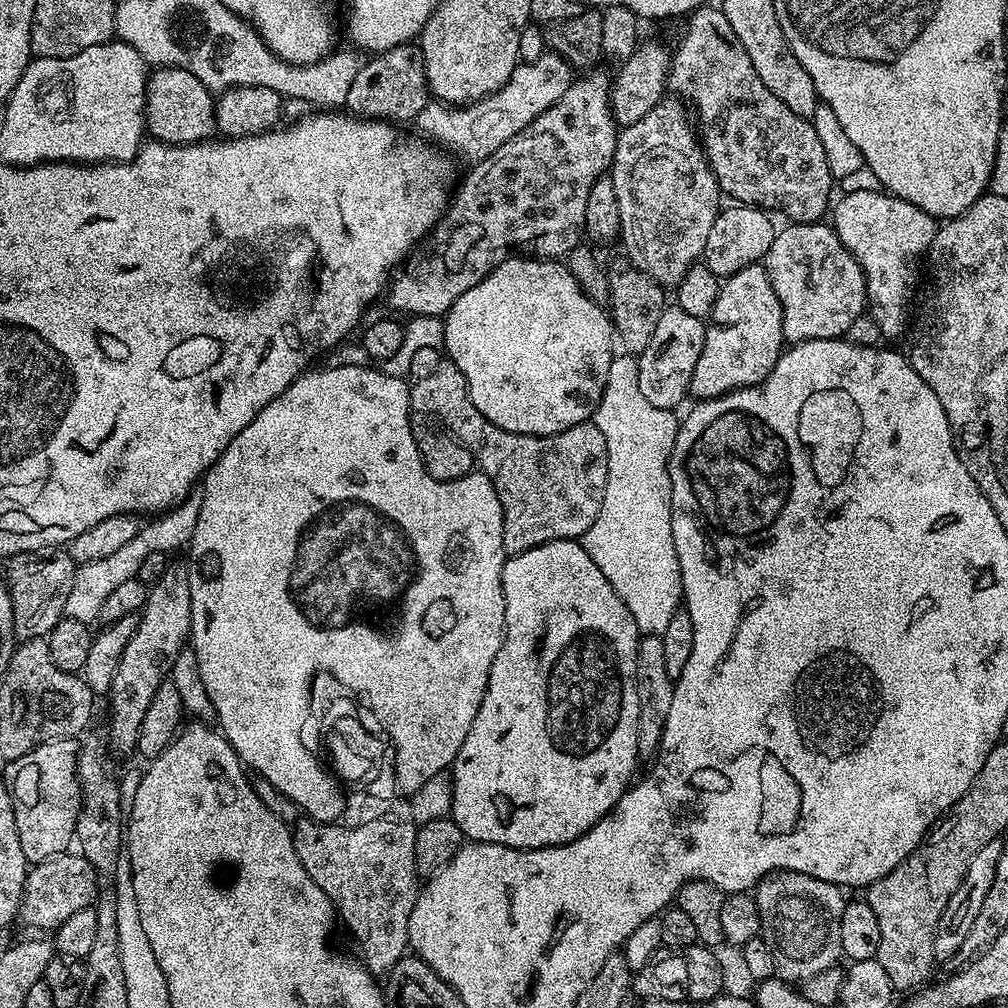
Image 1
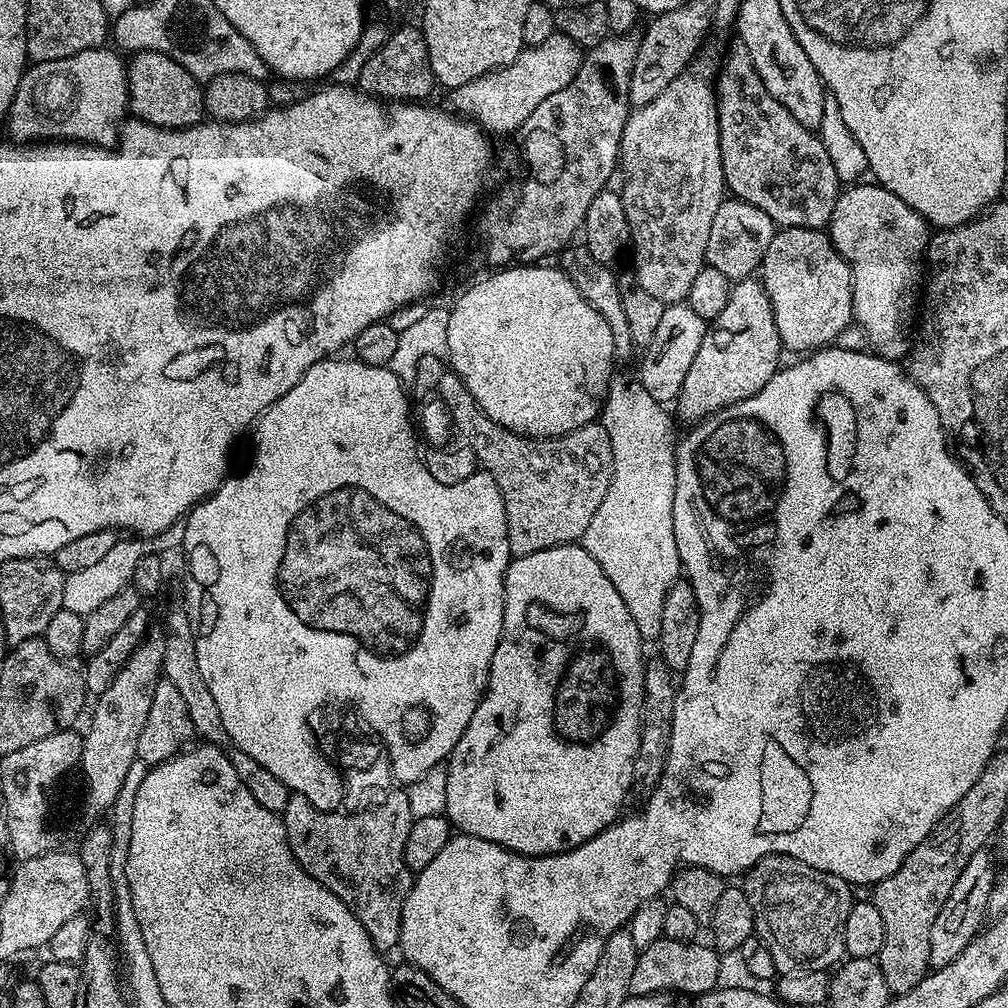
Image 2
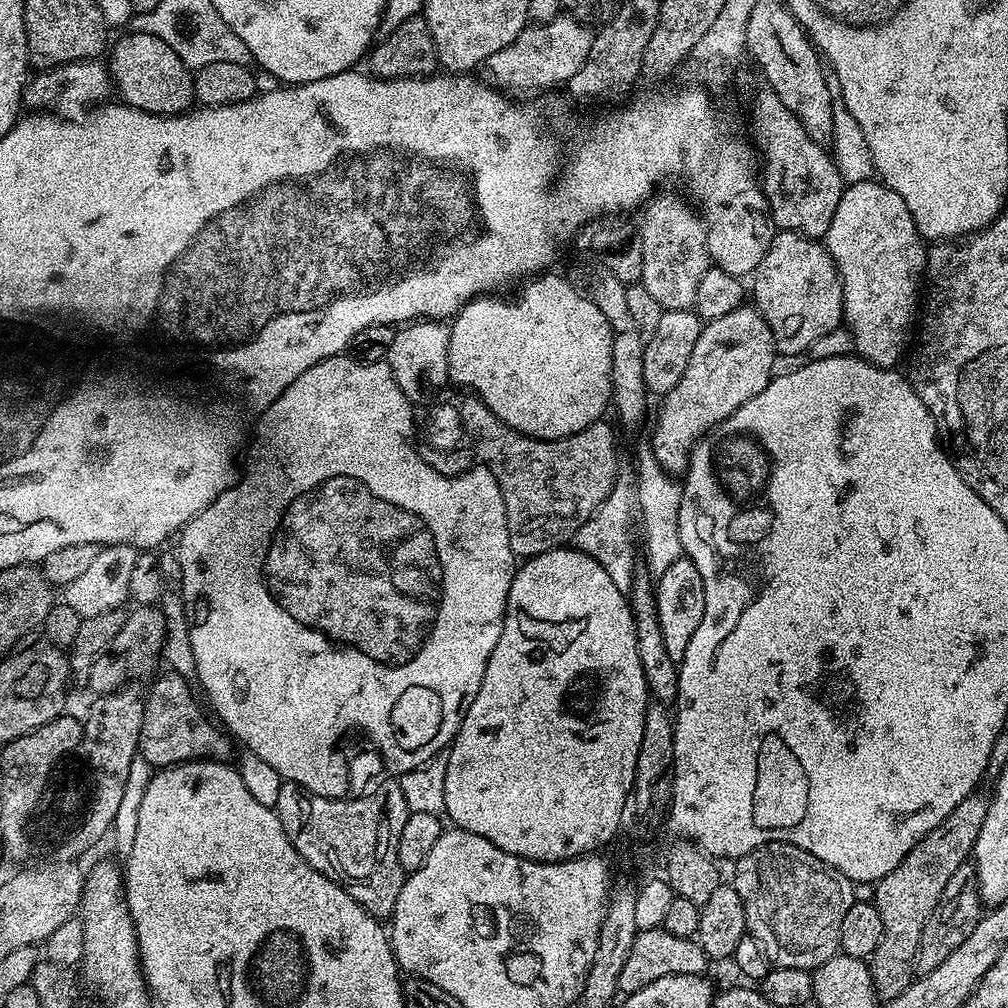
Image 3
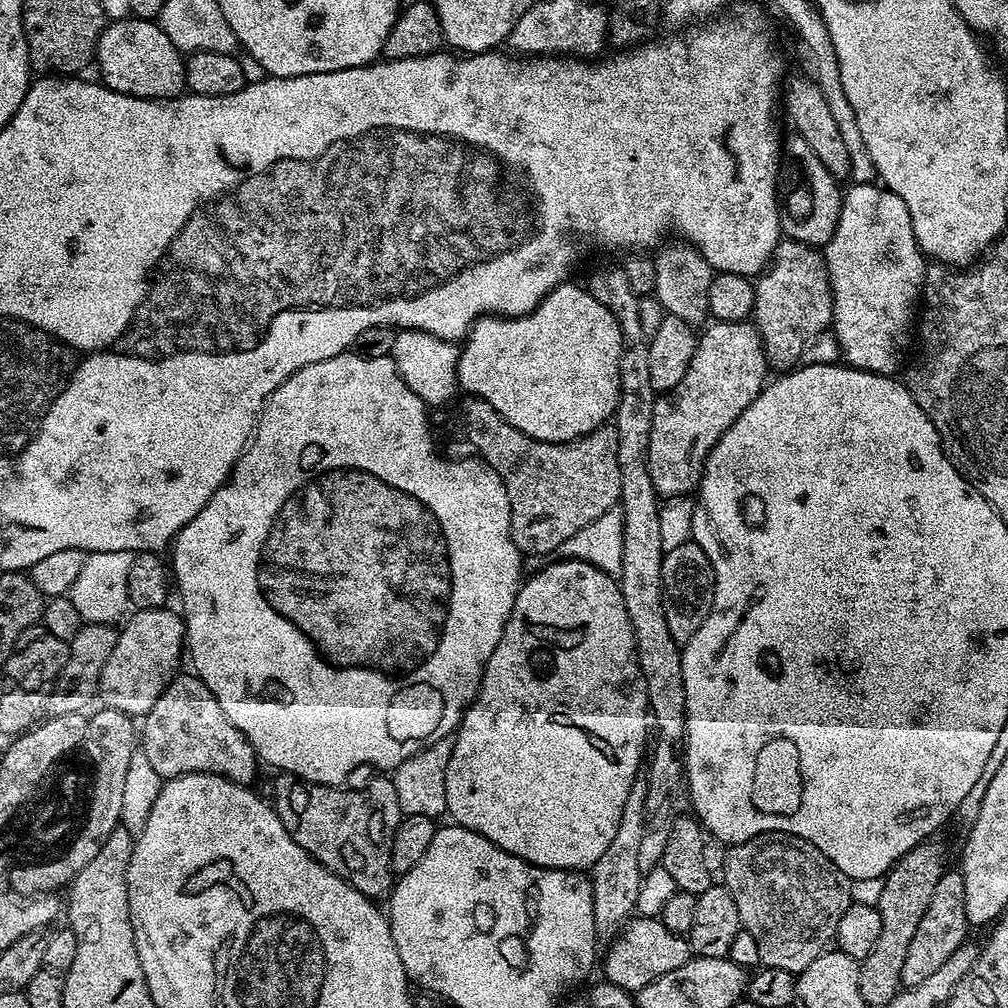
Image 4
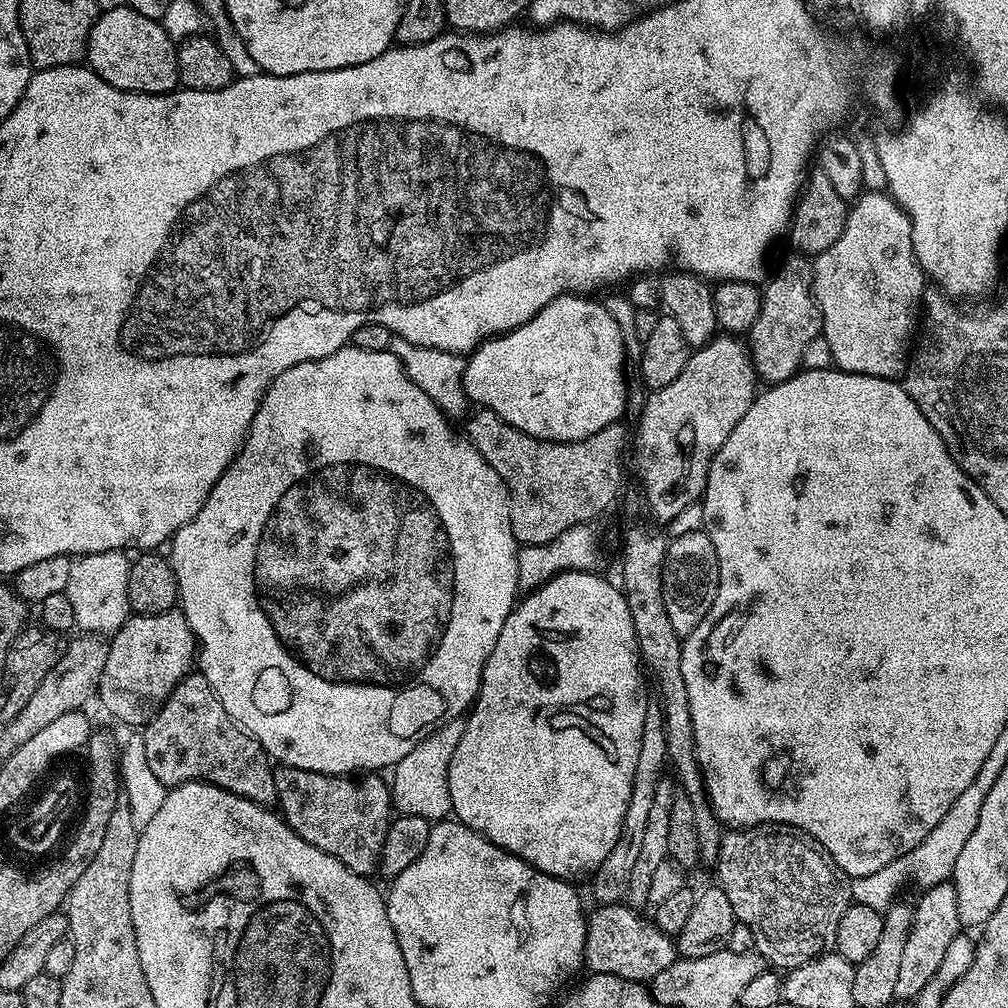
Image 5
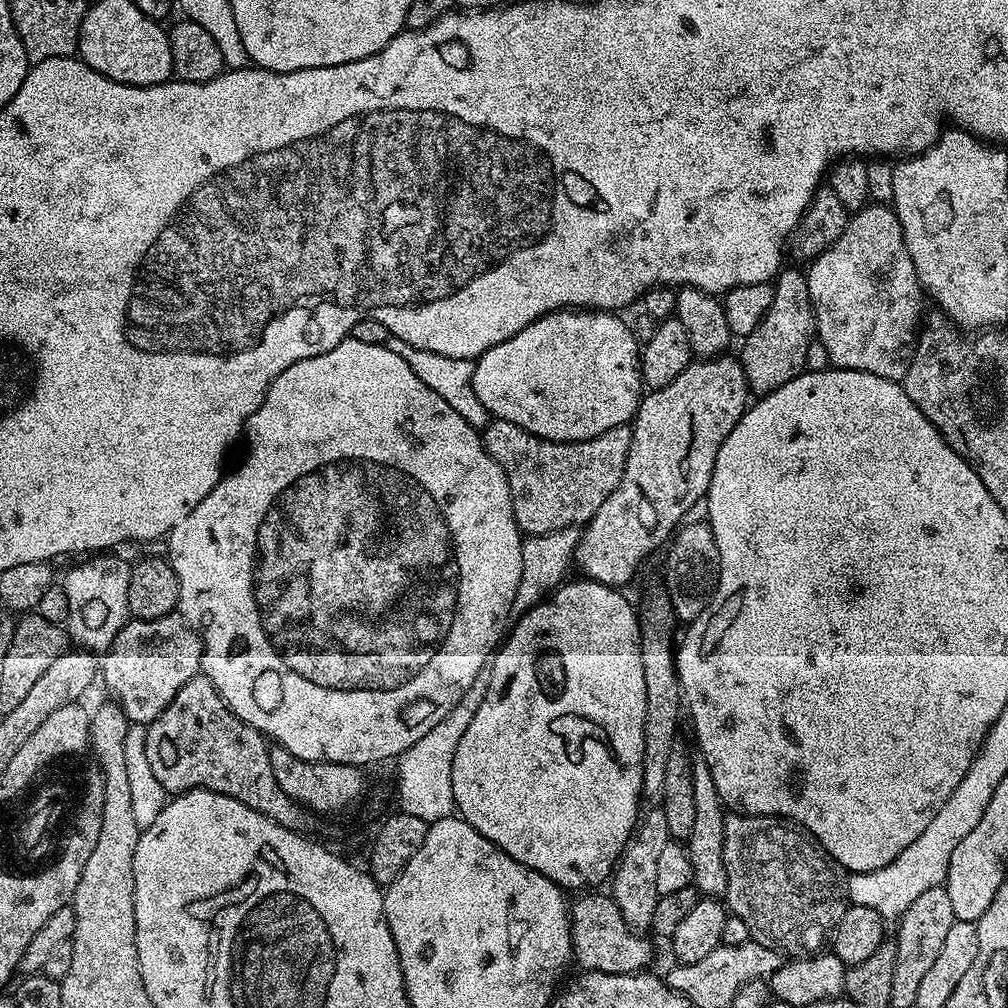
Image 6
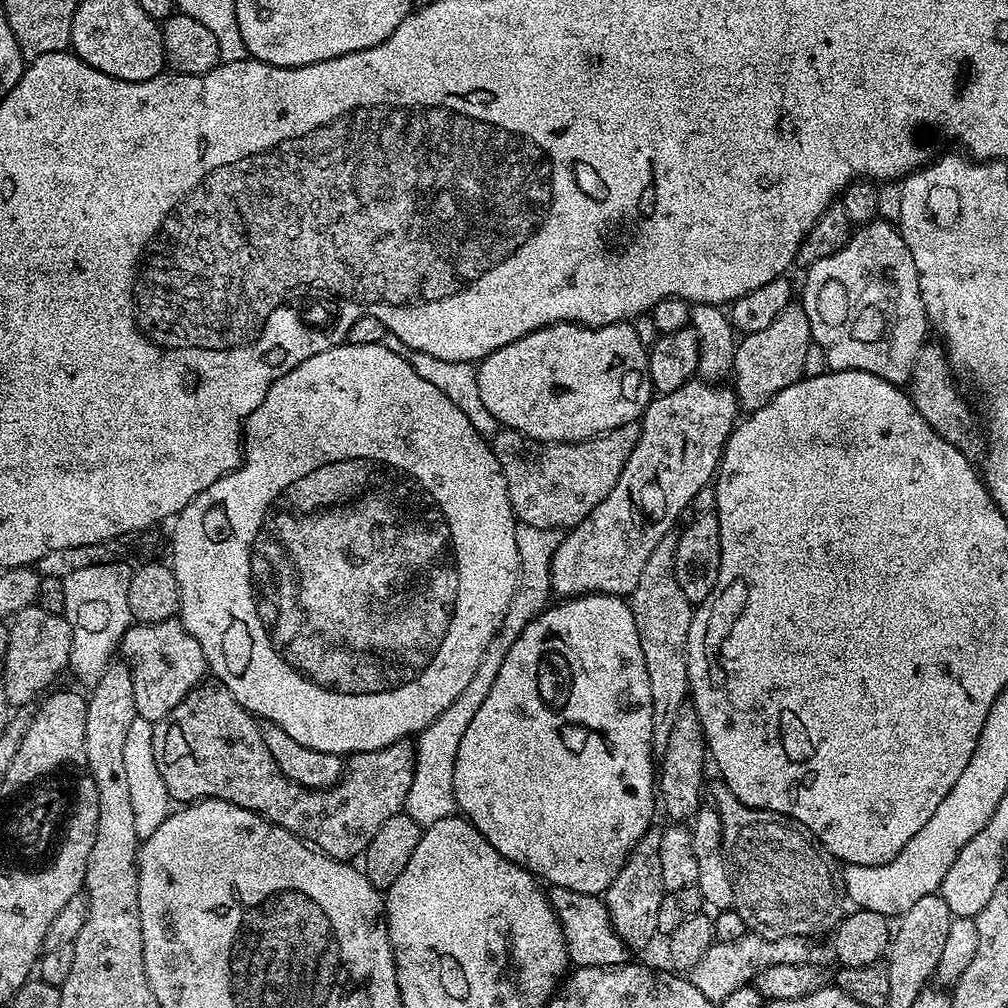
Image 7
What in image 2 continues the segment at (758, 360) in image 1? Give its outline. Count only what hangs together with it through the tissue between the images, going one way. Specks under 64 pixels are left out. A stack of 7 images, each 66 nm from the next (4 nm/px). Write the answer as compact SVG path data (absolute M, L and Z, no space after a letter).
M756 278L735 281L725 309L718 314L718 318L710 321L702 338L702 347L686 373L686 382L682 382L682 390L674 401L675 415L679 419L681 416L684 420L692 420L688 422L707 420L721 408L758 394L758 390L762 390L762 386L766 386L766 382L770 382L781 367L780 352L782 345L778 338L778 326L774 326L774 310L770 306L770 298L764 293L764 285Z

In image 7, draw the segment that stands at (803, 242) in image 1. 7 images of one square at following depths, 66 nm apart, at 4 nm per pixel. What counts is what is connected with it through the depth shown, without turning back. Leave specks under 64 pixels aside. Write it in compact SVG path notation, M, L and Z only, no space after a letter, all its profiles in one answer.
M793 302L766 326L766 330L758 330L758 334L744 336L736 345L734 366L731 379L736 380L734 391L736 403L745 413L757 412L774 398L786 386L794 386L794 382L805 377L806 350L812 345L810 318L806 318L803 303Z

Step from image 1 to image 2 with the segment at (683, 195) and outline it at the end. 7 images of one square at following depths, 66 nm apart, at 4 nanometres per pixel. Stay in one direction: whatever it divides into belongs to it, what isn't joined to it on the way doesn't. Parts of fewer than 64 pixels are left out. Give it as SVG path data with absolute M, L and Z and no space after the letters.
M697 58L684 69L654 102L641 104L629 115L622 130L619 171L624 172L624 188L619 189L626 218L630 222L630 257L636 267L635 283L646 294L654 294L666 306L687 301L698 270L706 266L704 255L710 242L710 226L718 206L726 199L724 171L720 161L720 121L716 119L713 85L718 64Z

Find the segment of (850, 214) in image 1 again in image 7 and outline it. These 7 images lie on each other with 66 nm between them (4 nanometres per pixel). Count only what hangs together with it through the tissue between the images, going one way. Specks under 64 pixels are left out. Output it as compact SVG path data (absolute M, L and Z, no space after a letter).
M879 218L859 225L838 254L814 262L814 266L807 268L805 276L808 277L804 280L802 303L806 318L810 318L812 343L826 350L829 369L833 372L865 372L897 386L907 385L912 379L918 354L929 339L930 325L918 286L918 270L914 258L910 258L910 250L906 250L906 242L900 237L899 227Z

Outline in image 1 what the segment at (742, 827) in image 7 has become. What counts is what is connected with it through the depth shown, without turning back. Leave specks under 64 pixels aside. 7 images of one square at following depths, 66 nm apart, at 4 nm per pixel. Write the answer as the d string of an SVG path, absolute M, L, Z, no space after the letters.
M774 872L756 885L754 899L760 915L760 935L764 937L766 946L770 946L776 971L785 981L803 982L806 978L814 978L814 974L822 974L822 970L833 967L841 959L842 910L846 892L840 885L822 882L810 874Z

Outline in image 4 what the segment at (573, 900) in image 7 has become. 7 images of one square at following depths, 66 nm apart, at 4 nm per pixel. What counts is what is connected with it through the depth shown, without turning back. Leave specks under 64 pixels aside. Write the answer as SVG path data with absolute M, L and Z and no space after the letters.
M654 916L629 920L607 948L608 953L602 956L603 979L629 994L639 994L650 982L662 978L662 974L670 974L670 970L678 970L678 966L694 956L687 939L666 930L664 923Z

